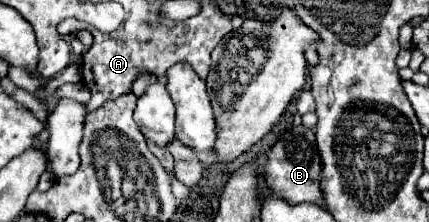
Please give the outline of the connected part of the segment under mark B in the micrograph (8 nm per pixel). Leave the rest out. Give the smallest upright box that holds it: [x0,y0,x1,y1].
[265,126,323,204]

